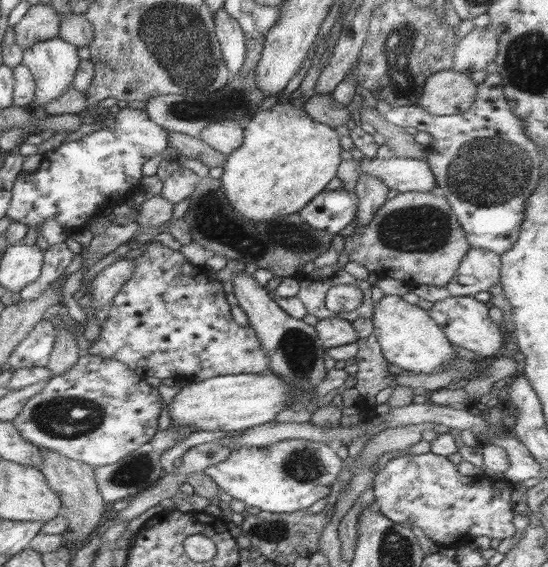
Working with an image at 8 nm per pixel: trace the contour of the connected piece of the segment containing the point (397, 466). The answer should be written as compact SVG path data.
M430 451L424 454L388 455L376 466L373 477L374 505L379 514L398 525L407 521L420 528L425 537L431 539L434 544L448 548L462 547L478 536L497 538L499 541L502 538L511 538L515 528L512 524L514 512L510 509L510 496L515 486L505 479L460 475L456 466L445 456L438 456Z

